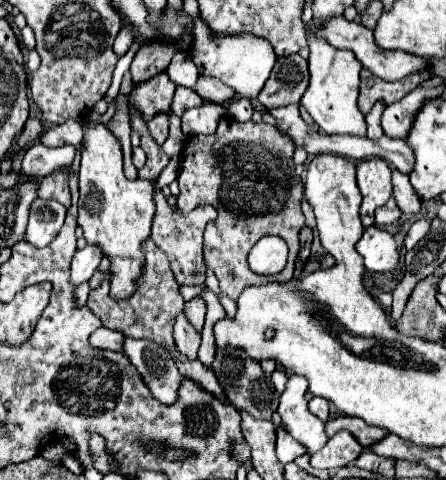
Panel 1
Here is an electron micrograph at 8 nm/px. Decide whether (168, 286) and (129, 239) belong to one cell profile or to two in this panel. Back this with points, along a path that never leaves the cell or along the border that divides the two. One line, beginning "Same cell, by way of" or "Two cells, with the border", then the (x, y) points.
Two cells, with the border (127, 298), (135, 291), (136, 281), (138, 281), (138, 277), (142, 272), (144, 262), (144, 254), (141, 248), (142, 243), (149, 240)

